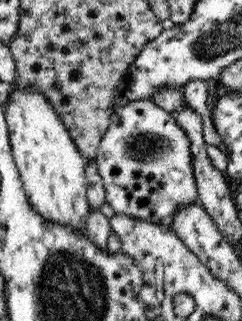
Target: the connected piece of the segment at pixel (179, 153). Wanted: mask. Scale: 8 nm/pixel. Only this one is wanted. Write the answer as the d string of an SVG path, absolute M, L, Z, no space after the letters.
M134 101L113 110L110 125L99 145L96 164L104 182L105 200L110 203L115 213L170 226L173 213L180 204L196 200L200 202L192 173L187 135L180 125L176 124L171 113L154 101Z

